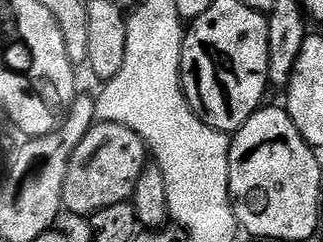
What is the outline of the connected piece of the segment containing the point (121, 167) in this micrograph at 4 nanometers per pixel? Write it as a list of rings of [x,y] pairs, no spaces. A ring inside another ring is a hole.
[[[98,122],[91,127],[88,136],[80,140],[76,152],[72,152],[68,176],[64,180],[63,207],[74,214],[89,216],[95,210],[131,201],[136,180],[140,180],[147,165],[147,144],[140,136],[136,136],[136,132],[132,132],[132,128],[124,128],[124,124]]]

